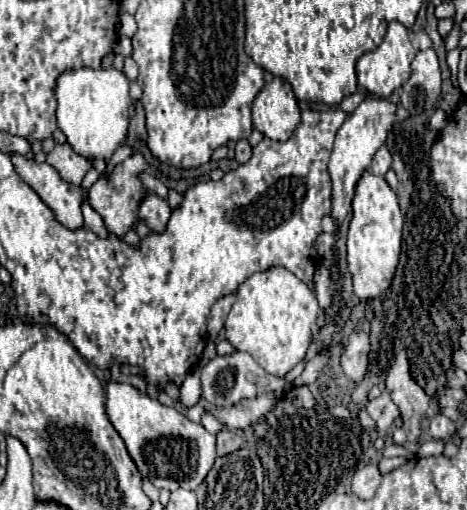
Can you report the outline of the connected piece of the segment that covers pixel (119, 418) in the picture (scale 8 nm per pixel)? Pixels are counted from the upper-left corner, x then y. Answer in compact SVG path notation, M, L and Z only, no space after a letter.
M109 382L105 394L109 420L123 438L143 478L147 476L157 488L167 488L171 492L177 488L195 490L205 480L217 458L213 434L209 434L201 424L179 414L175 408L163 406L159 400L149 396L141 396L131 384Z

